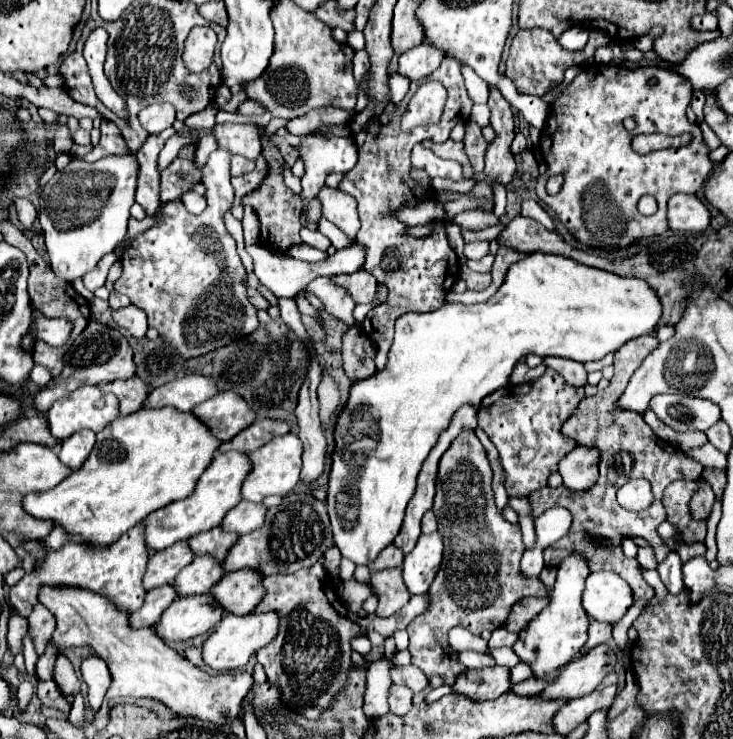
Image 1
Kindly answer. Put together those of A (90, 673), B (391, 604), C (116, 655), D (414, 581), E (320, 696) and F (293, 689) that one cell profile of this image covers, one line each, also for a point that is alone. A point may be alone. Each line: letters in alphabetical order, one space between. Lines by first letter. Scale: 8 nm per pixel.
A
B
C
D
E F

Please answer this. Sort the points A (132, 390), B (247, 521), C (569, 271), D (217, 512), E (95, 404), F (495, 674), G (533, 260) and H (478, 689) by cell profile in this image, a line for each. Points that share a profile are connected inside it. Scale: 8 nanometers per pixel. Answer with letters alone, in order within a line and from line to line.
A
B
C G
D
E
F H

